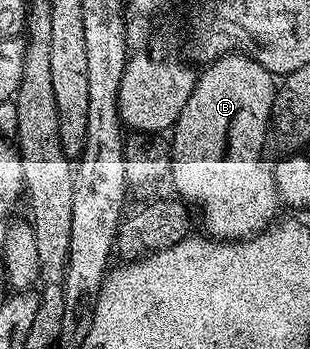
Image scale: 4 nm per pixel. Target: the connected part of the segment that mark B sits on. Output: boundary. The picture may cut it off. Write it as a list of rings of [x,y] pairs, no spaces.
[[[226,53],[217,58],[216,61],[206,64],[205,70],[200,70],[195,87],[191,91],[191,99],[187,99],[183,111],[179,111],[179,119],[173,125],[171,130],[172,144],[172,161],[173,176],[171,180],[172,187],[177,188],[176,196],[180,200],[195,207],[197,204],[201,208],[201,217],[199,213],[199,221],[205,224],[204,232],[210,238],[219,241],[244,241],[247,237],[254,237],[257,233],[262,233],[268,229],[270,225],[278,220],[277,212],[283,209],[281,204],[281,196],[277,190],[275,183],[275,175],[273,174],[274,162],[272,160],[265,161],[265,140],[268,142],[271,137],[271,122],[273,120],[273,104],[277,98],[278,82],[275,80],[274,74],[267,72],[259,63],[255,63],[255,59],[251,59],[248,53]]]

